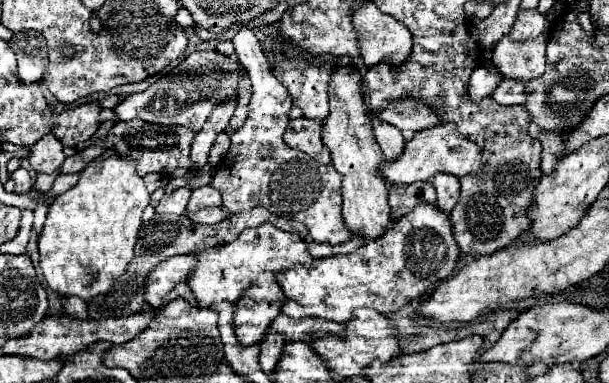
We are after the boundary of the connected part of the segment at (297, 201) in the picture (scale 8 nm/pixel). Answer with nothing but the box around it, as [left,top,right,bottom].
[211,27,353,245]

